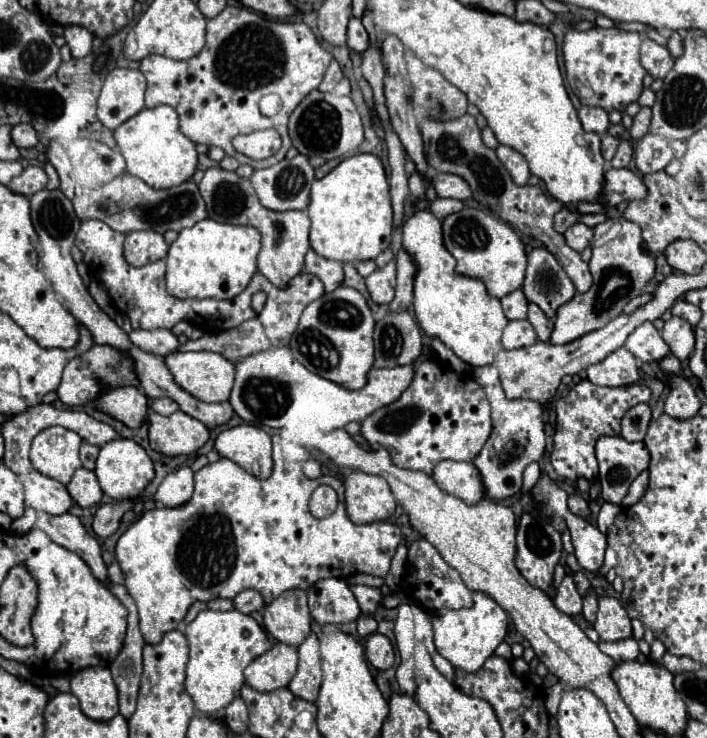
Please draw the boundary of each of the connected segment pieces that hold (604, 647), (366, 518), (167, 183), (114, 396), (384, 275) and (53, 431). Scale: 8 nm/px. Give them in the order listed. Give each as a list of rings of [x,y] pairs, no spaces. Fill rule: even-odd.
[[[624,638],[624,640],[618,640],[618,642],[598,642],[598,646],[604,654],[614,658],[616,662],[636,660],[636,656],[640,654],[638,642],[634,638]]]
[[[350,472],[344,480],[346,512],[354,524],[386,520],[396,510],[396,500],[384,478],[366,472]]]
[[[156,106],[144,108],[122,126],[114,130],[116,144],[126,160],[126,170],[132,176],[142,178],[152,188],[174,188],[182,182],[190,180],[196,172],[198,152],[180,128],[178,128],[178,114],[170,106]]]
[[[134,386],[104,392],[104,396],[96,400],[96,408],[124,422],[128,428],[138,428],[148,416],[146,394]]]
[[[392,260],[384,268],[374,270],[366,278],[366,286],[368,286],[370,298],[376,304],[390,304],[394,298],[394,288],[396,288],[396,262]]]
[[[62,426],[46,428],[32,440],[30,462],[44,476],[68,484],[74,470],[82,466],[78,458],[80,444],[82,438],[68,428]]]

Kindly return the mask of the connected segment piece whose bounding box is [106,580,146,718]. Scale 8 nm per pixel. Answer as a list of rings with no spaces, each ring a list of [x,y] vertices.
[[[106,580],[110,590],[122,600],[122,604],[128,608],[128,628],[126,628],[126,638],[122,644],[120,654],[116,660],[110,664],[110,672],[114,676],[116,688],[118,688],[118,702],[120,702],[120,714],[124,718],[130,718],[136,710],[136,698],[140,690],[140,674],[142,674],[142,648],[144,648],[144,638],[138,630],[138,610],[130,594],[126,592],[124,586],[114,584]]]

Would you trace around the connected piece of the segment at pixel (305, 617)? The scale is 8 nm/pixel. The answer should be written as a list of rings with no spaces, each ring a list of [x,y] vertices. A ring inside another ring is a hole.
[[[288,590],[264,608],[266,630],[284,644],[298,648],[310,634],[312,616],[306,604],[306,592]]]

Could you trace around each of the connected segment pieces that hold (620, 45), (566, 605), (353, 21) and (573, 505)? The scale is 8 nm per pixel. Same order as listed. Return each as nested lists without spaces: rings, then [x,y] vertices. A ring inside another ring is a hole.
[[[592,28],[588,32],[570,30],[562,44],[566,78],[584,106],[600,106],[606,112],[624,112],[642,94],[646,70],[640,64],[640,34],[618,28]],[[594,94],[594,96],[592,96]]]
[[[566,574],[562,584],[556,588],[554,604],[556,604],[556,608],[560,608],[568,616],[576,616],[582,612],[582,598],[580,598],[570,574]]]
[[[352,16],[348,22],[348,48],[354,48],[356,52],[364,52],[368,48],[368,32],[364,30],[360,18]]]
[[[580,494],[570,496],[570,498],[568,498],[568,506],[570,506],[570,510],[572,510],[576,516],[590,518],[590,506],[588,506],[588,502],[586,502]]]

